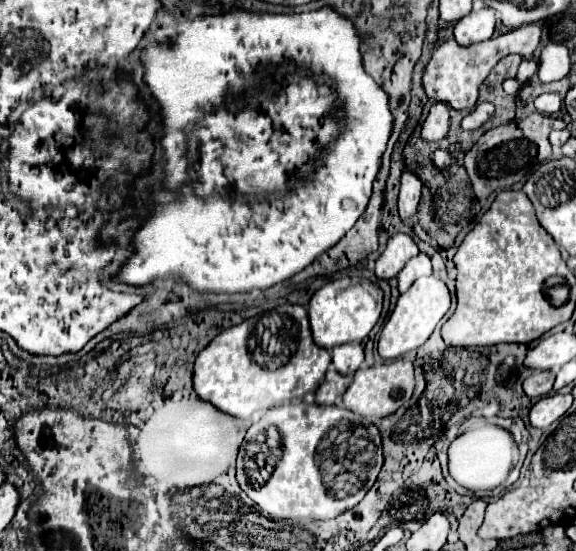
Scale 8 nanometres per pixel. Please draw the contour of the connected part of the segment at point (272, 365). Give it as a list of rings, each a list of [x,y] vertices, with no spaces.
[[[283,304],[269,312],[257,314],[237,326],[231,326],[223,330],[219,336],[215,336],[209,342],[209,346],[199,352],[195,360],[193,388],[203,400],[215,404],[219,410],[235,418],[247,420],[257,410],[271,408],[285,400],[303,398],[303,394],[307,392],[315,392],[323,382],[329,364],[331,354],[325,348],[319,348],[311,338],[307,310],[301,304]]]

